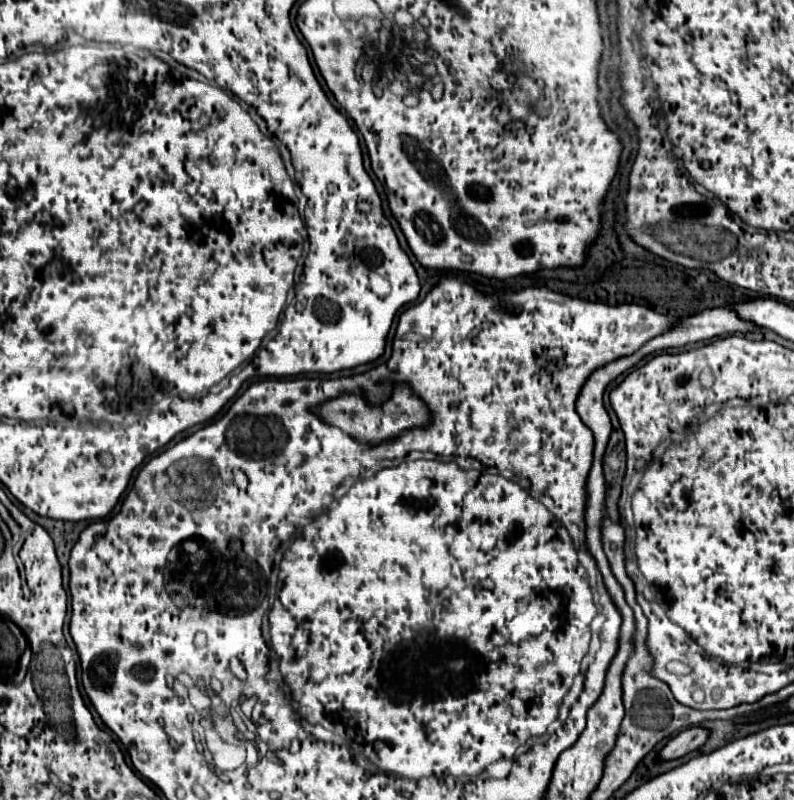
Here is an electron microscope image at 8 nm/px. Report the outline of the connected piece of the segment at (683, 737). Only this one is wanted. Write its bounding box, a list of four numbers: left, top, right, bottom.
[660,727,710,759]

